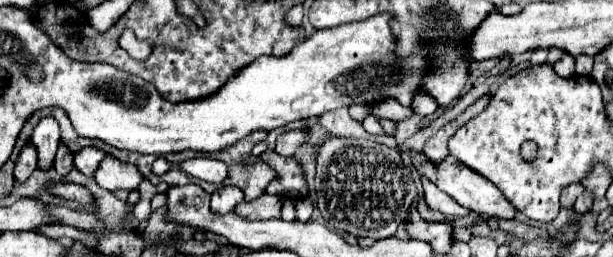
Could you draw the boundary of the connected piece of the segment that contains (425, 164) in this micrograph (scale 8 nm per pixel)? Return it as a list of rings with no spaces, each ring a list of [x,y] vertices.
[[[408,152],[410,158],[412,158],[412,166],[418,170],[420,176],[426,176],[428,180],[432,180],[442,192],[446,192],[448,196],[452,196],[458,204],[470,208],[472,212],[478,212],[478,214],[488,214],[492,218],[502,218],[502,220],[512,220],[514,214],[516,214],[516,208],[512,206],[512,202],[508,202],[504,198],[504,194],[500,194],[500,190],[496,190],[496,186],[492,186],[492,182],[488,182],[484,176],[476,174],[474,170],[470,170],[468,166],[460,164],[454,156],[448,156],[444,162],[434,164],[430,162],[422,152]]]

